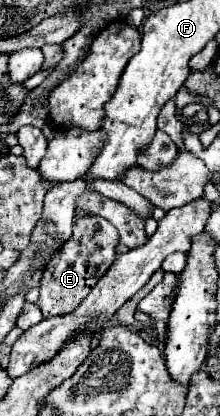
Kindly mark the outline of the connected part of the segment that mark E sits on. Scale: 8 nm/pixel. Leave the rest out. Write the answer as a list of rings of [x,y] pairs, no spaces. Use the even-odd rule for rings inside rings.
[[[92,214],[78,216],[68,244],[64,244],[60,256],[56,256],[56,260],[52,260],[52,264],[48,264],[48,268],[42,272],[40,298],[36,304],[40,306],[44,318],[72,312],[84,300],[84,296],[88,296],[98,278],[108,270],[108,264],[112,264],[116,258],[116,248],[118,232],[108,220]]]

